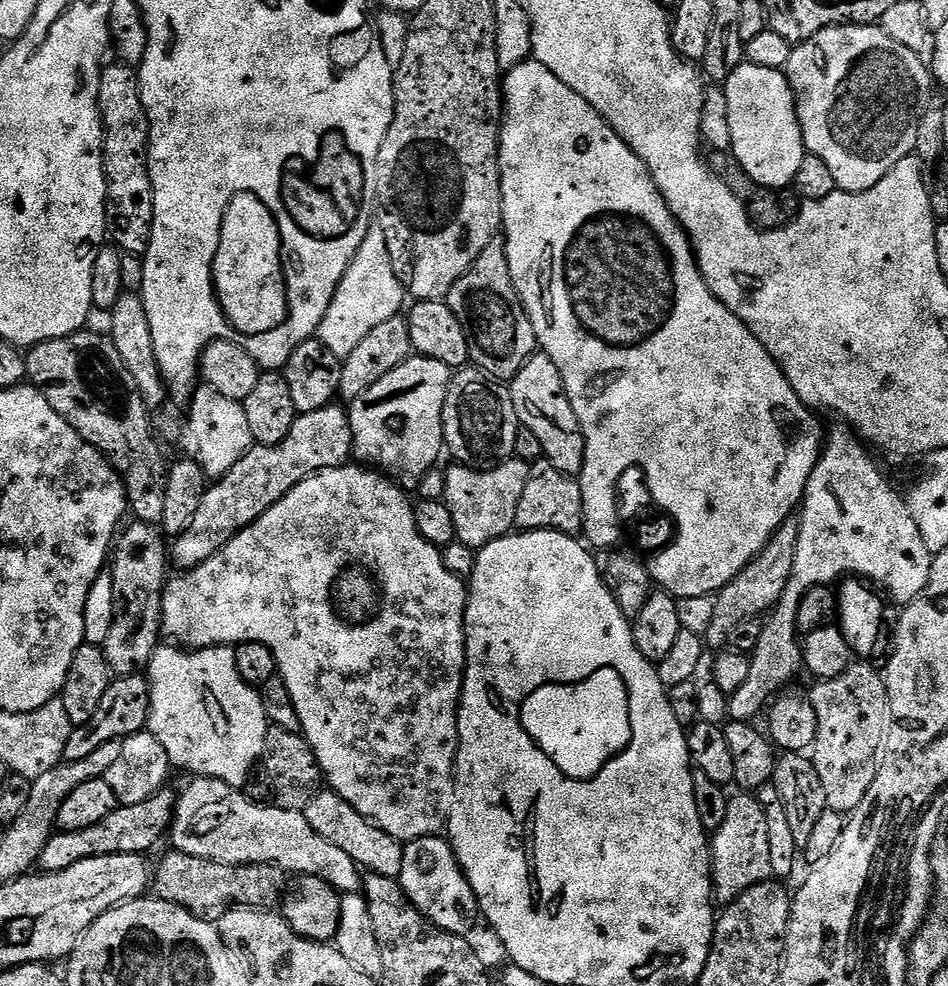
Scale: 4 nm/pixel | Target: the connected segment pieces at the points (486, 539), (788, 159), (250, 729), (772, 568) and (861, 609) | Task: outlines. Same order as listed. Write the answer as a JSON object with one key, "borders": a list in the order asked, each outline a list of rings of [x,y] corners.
{"borders":[[[[505,460],[491,468],[479,469],[452,466],[447,469],[446,494],[443,502],[454,517],[456,539],[474,549],[485,548],[490,542],[509,535],[516,528],[518,501],[526,482],[534,475],[529,461]]],[[[747,62],[738,65],[722,87],[730,110],[731,155],[755,184],[764,188],[788,188],[806,155],[804,135],[796,113],[796,99],[781,69]]],[[[161,646],[154,650],[152,660],[146,669],[148,677],[148,685],[150,686],[150,718],[148,719],[147,731],[154,734],[154,738],[158,738],[158,742],[162,742],[162,750],[166,750],[168,755],[168,763],[173,769],[189,768],[190,771],[196,772],[197,777],[207,778],[209,780],[221,780],[230,785],[231,788],[243,789],[244,783],[248,780],[248,775],[252,772],[252,767],[257,767],[258,761],[264,755],[264,744],[268,741],[268,714],[265,697],[260,697],[261,693],[252,685],[248,684],[242,678],[242,674],[238,674],[238,666],[236,665],[236,650],[232,646],[221,646],[218,648],[198,648],[195,650],[185,650],[180,646]]],[[[788,519],[770,538],[767,546],[718,593],[712,606],[714,618],[706,633],[706,644],[709,649],[723,649],[729,643],[729,636],[734,634],[734,630],[755,621],[752,620],[755,616],[763,617],[771,613],[776,607],[776,603],[782,598],[782,590],[786,590],[786,582],[790,582],[790,574],[794,570],[794,550],[798,550],[799,533],[799,519]]],[[[848,578],[839,585],[840,588],[840,600],[836,597],[835,587],[819,584],[814,586],[805,594],[802,598],[802,602],[798,606],[798,622],[796,623],[797,629],[801,633],[807,634],[814,630],[822,630],[823,628],[833,627],[837,623],[836,615],[840,612],[840,621],[838,621],[838,627],[843,632],[846,642],[851,646],[853,653],[860,658],[872,658],[876,652],[876,647],[880,644],[880,635],[884,632],[884,604],[880,601],[881,593],[873,590],[863,579],[860,578]]]]}

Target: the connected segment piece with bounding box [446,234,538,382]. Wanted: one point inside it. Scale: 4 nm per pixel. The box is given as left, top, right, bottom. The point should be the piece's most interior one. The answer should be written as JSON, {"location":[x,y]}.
{"location":[501,338]}

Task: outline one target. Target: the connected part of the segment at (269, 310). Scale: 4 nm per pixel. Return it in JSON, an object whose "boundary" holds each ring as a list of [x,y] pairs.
{"boundary":[[[242,191],[232,196],[223,218],[220,231],[219,248],[215,252],[212,267],[213,288],[216,289],[217,300],[228,323],[242,336],[269,333],[280,328],[288,319],[288,288],[284,276],[283,240],[280,234],[280,222],[272,214],[271,205],[258,198],[252,192]]]}

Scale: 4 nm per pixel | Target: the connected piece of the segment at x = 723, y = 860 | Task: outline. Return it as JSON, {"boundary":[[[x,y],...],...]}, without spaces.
{"boundary":[[[733,795],[728,801],[725,821],[714,832],[712,845],[712,887],[717,901],[727,906],[737,900],[750,886],[773,879],[770,866],[770,830],[766,830],[764,805],[755,795]]]}

